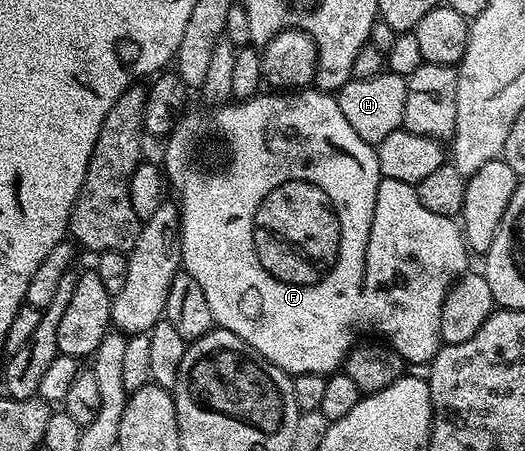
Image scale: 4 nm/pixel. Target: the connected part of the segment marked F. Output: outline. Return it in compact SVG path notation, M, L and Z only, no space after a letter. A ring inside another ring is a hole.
M256 94L247 100L229 102L224 106L214 107L212 109L213 113L211 113L210 116L201 116L198 120L193 116L187 117L186 120L178 119L173 125L172 132L169 133L167 139L164 141L164 144L166 144L163 172L166 177L171 178L171 192L172 195L174 192L174 194L178 196L176 199L179 201L179 211L181 213L181 263L187 275L191 278L195 278L195 282L199 282L199 286L203 289L203 294L207 298L207 306L211 306L214 325L218 328L231 330L231 334L243 338L243 342L247 342L249 349L260 356L261 359L271 362L275 366L279 366L284 372L288 372L289 375L294 378L299 376L328 377L330 374L336 373L338 369L342 367L343 361L349 352L352 351L358 343L359 338L357 338L357 332L377 331L379 335L386 336L384 339L387 341L387 344L397 351L410 365L428 365L430 361L432 361L433 355L441 349L443 343L441 339L441 311L443 310L445 295L448 294L449 289L457 283L460 277L466 275L467 268L465 268L465 263L471 259L470 253L466 249L465 238L458 221L447 216L431 214L431 210L427 210L427 206L423 206L423 202L419 202L417 189L414 185L383 179L381 171L379 170L376 151L371 150L371 145L367 142L363 142L359 138L359 134L355 134L351 130L351 122L345 121L343 118L343 110L339 110L336 105L329 104L329 106L325 108L313 108L313 104L309 100L260 100L260 98L261 96ZM225 136L229 136L229 160L223 161L222 164L209 164L209 148L205 143L213 144L214 150L221 152L225 148Z

